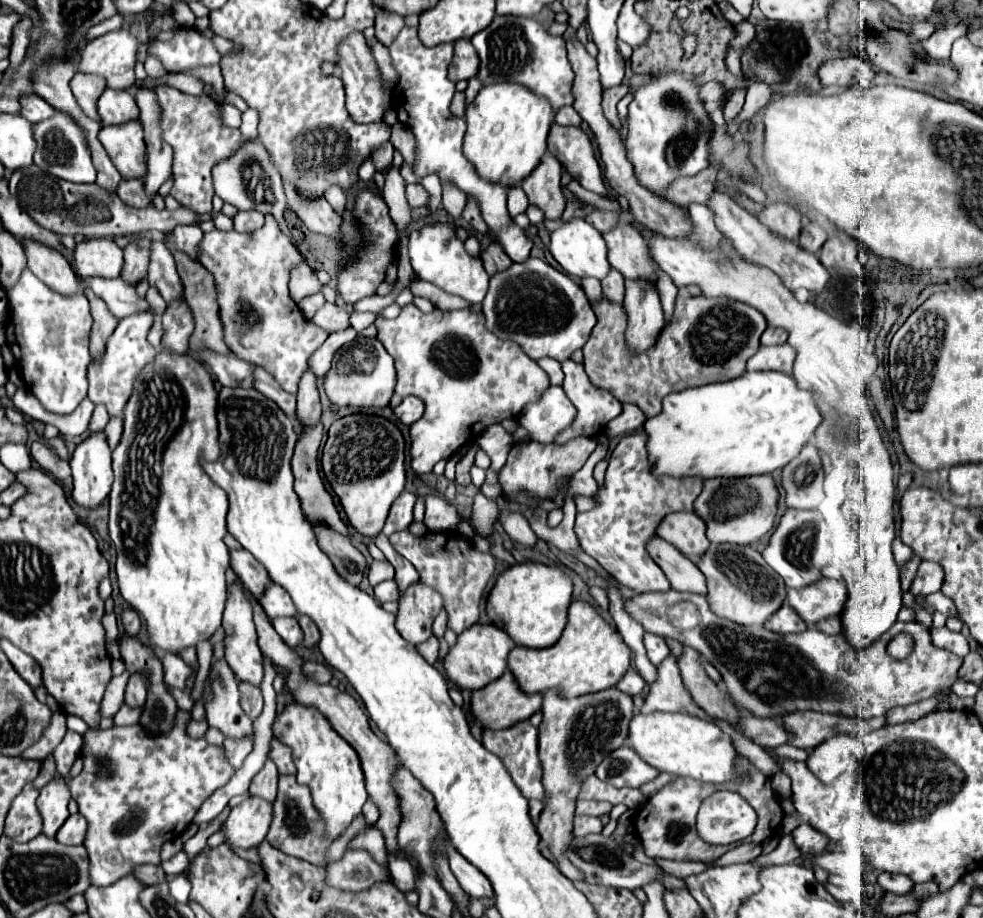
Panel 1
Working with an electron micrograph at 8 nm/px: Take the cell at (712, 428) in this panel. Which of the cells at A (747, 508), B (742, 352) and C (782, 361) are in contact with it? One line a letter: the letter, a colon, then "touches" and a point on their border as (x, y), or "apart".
A: touches (737, 477)
B: touches (694, 387)
C: touches (770, 370)

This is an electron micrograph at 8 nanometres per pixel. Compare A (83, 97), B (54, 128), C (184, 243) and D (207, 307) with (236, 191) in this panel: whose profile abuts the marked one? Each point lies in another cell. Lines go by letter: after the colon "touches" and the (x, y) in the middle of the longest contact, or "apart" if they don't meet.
A: apart
B: apart
C: apart
D: apart

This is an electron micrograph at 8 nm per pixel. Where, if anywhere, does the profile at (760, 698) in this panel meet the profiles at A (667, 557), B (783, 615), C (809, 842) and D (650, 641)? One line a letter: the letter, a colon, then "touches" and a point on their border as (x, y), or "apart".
A: touches (688, 592)
B: touches (784, 633)
C: apart
D: touches (656, 634)

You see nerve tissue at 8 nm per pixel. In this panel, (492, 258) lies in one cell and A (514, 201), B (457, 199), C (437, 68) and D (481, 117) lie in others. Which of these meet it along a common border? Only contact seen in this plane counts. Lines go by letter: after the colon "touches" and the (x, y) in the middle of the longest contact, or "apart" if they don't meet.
A: apart
B: apart
C: touches (504, 250)
D: apart

